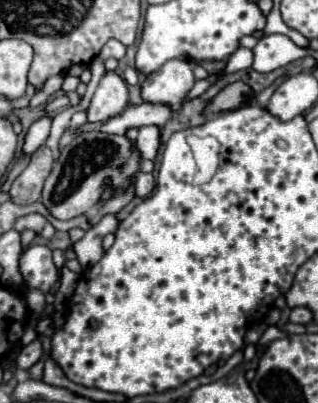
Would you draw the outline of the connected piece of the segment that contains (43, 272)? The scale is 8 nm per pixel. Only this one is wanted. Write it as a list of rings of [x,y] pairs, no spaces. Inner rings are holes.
[[[31,245],[21,253],[19,273],[27,289],[43,293],[49,293],[49,289],[59,281],[59,269],[51,259],[51,249],[45,245]]]

